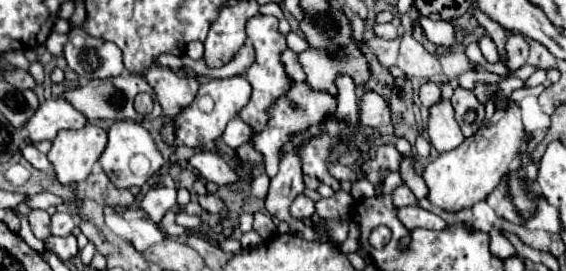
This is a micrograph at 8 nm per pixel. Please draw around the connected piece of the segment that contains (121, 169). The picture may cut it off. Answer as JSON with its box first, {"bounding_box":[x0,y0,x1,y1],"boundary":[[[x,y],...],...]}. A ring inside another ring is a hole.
{"bounding_box":[99,120,165,188],"boundary":[[[119,120],[109,128],[109,142],[99,158],[99,164],[115,188],[131,188],[143,186],[165,164],[165,160],[159,154],[151,134],[139,122]]]}

